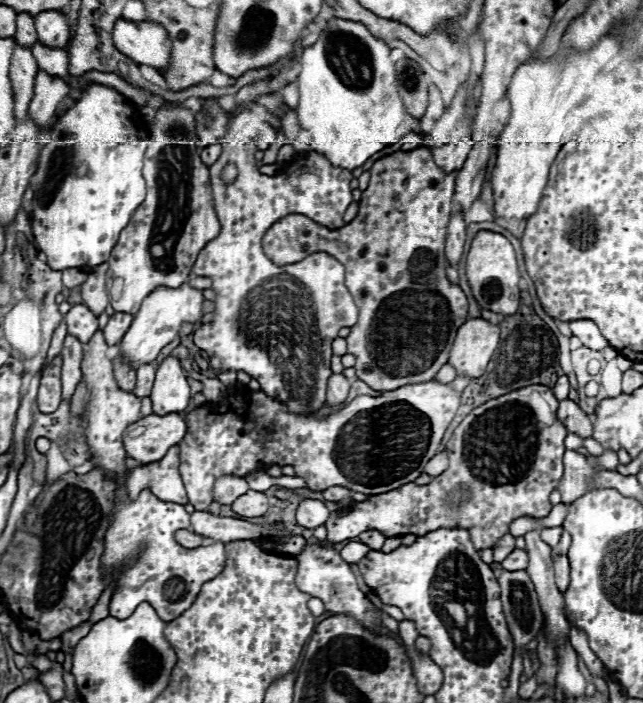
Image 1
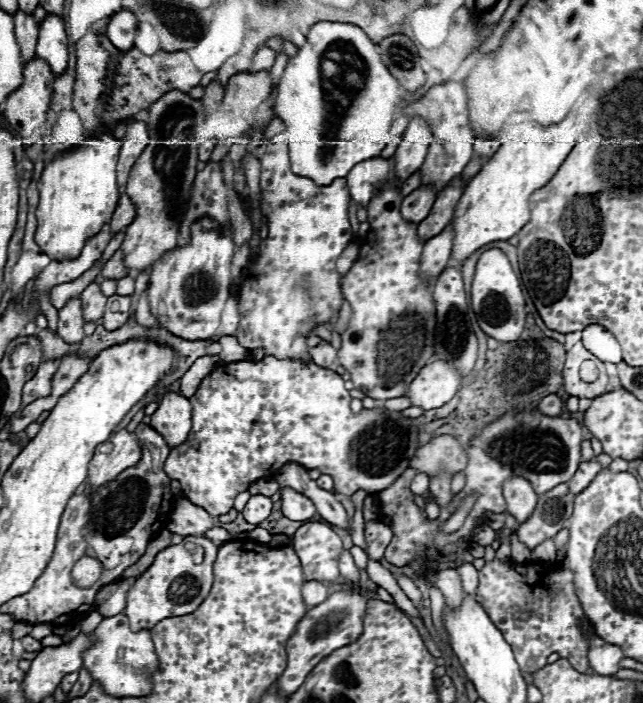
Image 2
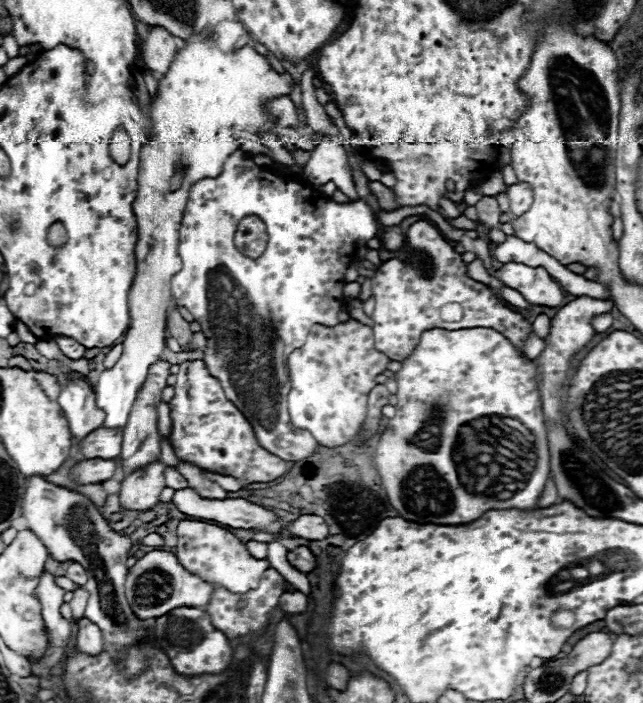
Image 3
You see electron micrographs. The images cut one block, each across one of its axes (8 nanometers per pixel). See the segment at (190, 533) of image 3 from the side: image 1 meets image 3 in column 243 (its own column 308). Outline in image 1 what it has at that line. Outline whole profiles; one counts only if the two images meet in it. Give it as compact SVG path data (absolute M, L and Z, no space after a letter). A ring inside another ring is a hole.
M306 544L304 550L296 556L298 562L298 574L296 574L296 586L302 592L308 592L310 596L316 596L324 602L326 610L332 614L350 614L356 616L362 626L368 630L378 632L380 628L380 618L374 612L370 600L364 596L364 592L358 588L356 576L350 568L348 562L340 558L340 554L332 546L322 546L322 544Z

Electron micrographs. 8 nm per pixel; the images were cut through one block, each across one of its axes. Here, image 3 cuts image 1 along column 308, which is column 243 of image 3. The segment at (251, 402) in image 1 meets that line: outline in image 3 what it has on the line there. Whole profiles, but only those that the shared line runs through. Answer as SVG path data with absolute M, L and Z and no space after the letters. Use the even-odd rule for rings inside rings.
M188 360L180 364L180 372L176 374L176 384L174 384L174 398L170 400L170 416L172 416L172 434L170 434L170 444L176 452L176 456L184 462L196 464L204 470L218 472L224 476L234 476L240 480L240 486L246 488L252 482L272 482L280 478L288 468L286 462L268 450L264 450L254 434L252 424L246 420L246 416L224 396L224 390L220 382L210 374L206 364L202 360Z

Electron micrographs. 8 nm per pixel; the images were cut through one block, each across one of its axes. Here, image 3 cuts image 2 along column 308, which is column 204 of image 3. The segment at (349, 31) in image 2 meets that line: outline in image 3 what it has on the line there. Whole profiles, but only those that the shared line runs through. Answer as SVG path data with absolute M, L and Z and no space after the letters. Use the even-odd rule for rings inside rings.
M200 32L200 34L194 34L186 40L186 46L180 48L168 68L168 74L164 74L164 78L158 82L158 92L156 96L152 98L150 102L150 130L148 130L148 142L140 148L140 170L138 170L138 194L136 194L136 200L134 200L134 216L136 216L136 222L138 222L138 244L136 244L136 276L134 276L134 284L130 288L130 328L126 332L126 338L124 338L124 352L122 352L122 358L116 362L116 366L112 370L104 370L98 378L98 382L94 384L94 394L96 394L96 404L106 412L106 418L104 418L104 428L124 428L126 422L128 422L128 414L132 410L132 404L136 400L136 392L138 388L144 384L146 376L148 376L148 368L160 358L164 346L166 346L166 312L168 308L172 306L172 292L170 292L170 280L172 280L172 274L176 274L182 266L182 260L178 256L178 230L180 230L180 220L182 220L182 212L184 212L184 206L186 206L186 200L188 200L188 194L190 194L190 186L202 178L214 178L218 176L222 170L224 170L224 162L226 158L240 150L240 140L242 140L242 134L258 134L260 130L266 130L266 128L272 128L274 126L274 118L270 116L266 104L274 98L280 98L280 96L288 96L292 90L292 76L290 74L280 74L276 72L270 62L258 54L254 50L254 46L244 46L244 48L238 48L238 50L232 50L232 52L222 52L220 46L216 42L210 40L210 32Z

